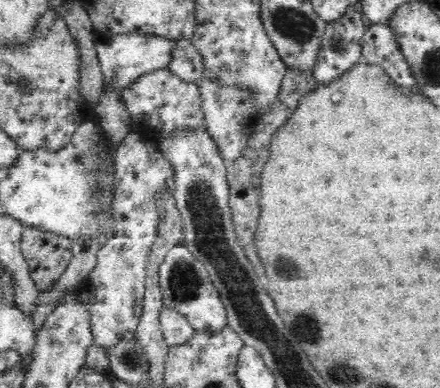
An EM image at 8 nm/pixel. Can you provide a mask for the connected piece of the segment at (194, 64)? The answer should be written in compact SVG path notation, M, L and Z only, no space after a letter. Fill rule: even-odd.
M181 36L173 40L172 58L168 69L188 82L196 82L205 73L203 54L193 45L192 38Z

